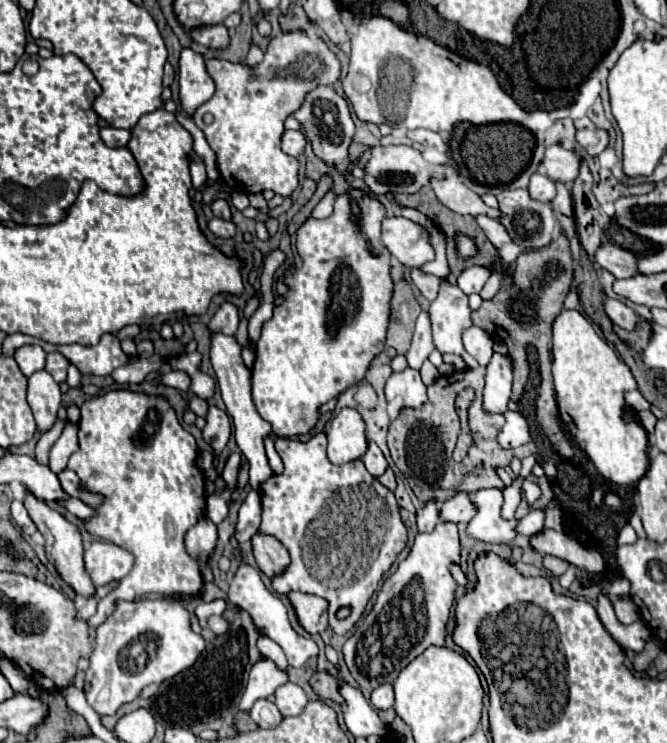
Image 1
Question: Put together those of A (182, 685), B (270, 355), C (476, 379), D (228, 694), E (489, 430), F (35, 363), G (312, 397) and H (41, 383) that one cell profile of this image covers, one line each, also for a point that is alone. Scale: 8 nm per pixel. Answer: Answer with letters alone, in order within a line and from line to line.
A D
B G
C E
F
H

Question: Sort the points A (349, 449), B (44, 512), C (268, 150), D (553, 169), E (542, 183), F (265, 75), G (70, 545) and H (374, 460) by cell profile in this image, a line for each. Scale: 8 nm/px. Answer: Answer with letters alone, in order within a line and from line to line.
A
B G
C F
D
E
H

